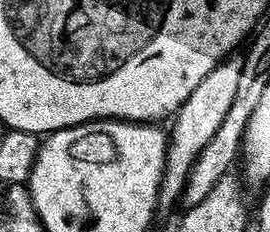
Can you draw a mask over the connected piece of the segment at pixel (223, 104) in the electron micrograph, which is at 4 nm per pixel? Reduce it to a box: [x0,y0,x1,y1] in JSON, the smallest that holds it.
[158,53,241,209]

